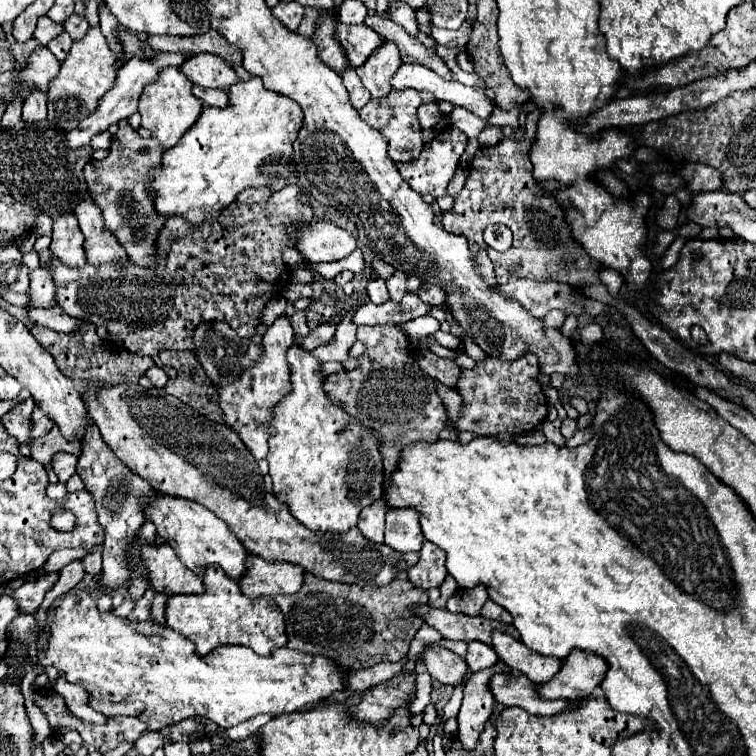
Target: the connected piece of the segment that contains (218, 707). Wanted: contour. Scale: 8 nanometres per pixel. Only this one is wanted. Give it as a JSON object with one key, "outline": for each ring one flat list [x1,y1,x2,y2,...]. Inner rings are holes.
{"outline":[[75,591,63,597,63,605,55,609,49,629,49,647,45,653,39,653,37,663,43,669,57,667,59,671,65,671,67,681,83,685,89,693,89,705,107,717,131,715,147,723,149,731,159,731,165,725,175,725,189,717,205,717,217,723,221,729,229,729,261,713,293,713,307,703,321,701,331,693,345,689,343,671,339,671,337,663,321,655,281,647,271,651,271,655,261,657,247,647,217,647,217,651,201,657,195,651,195,643,175,633,171,627,157,627,149,621,135,623,111,613,99,613,95,603,97,599,89,591]]}

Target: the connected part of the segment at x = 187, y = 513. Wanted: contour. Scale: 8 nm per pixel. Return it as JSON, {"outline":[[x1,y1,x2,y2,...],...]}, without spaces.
{"outline":[[159,495,151,503,143,503,147,519,157,525,157,533,167,539,167,543,177,551,179,559,195,573,203,575,209,565,219,565,229,579,241,579,247,571,247,557,249,551,241,545,237,535,225,525,223,519,213,515,209,509,179,497]]}

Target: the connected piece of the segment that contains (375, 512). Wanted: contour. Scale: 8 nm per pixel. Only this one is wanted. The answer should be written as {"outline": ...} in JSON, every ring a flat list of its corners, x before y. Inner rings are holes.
{"outline":[[383,499,375,501,373,505,365,507,365,511,361,511,359,515,359,531,365,539,373,541,373,543,383,543,383,529,385,529,385,503]]}

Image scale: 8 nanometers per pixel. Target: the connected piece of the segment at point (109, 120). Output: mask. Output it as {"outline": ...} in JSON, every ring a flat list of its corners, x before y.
{"outline":[[157,53,153,59,129,59,117,73,117,79,115,79,115,85,103,95,103,99,99,101,99,107,93,115,85,117,77,129,69,131,67,133,67,143,71,149,79,149,79,147,85,147,89,145,91,137,97,135,97,133,103,133,107,131,111,125,115,125,117,121,121,119,127,119,131,117,135,111,137,111,137,101,139,101,139,95,143,91,145,85,153,83,153,79,157,79,159,71,163,71,165,67,179,67,183,65,185,61,185,55,169,55,169,53]]}

